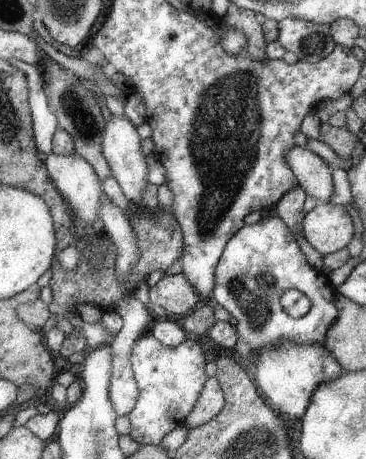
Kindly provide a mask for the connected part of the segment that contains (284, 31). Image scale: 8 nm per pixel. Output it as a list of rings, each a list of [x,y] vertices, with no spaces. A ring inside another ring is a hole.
[[[298,19],[278,21],[278,45],[292,51],[298,63],[316,65],[336,47],[328,25],[316,25]]]

